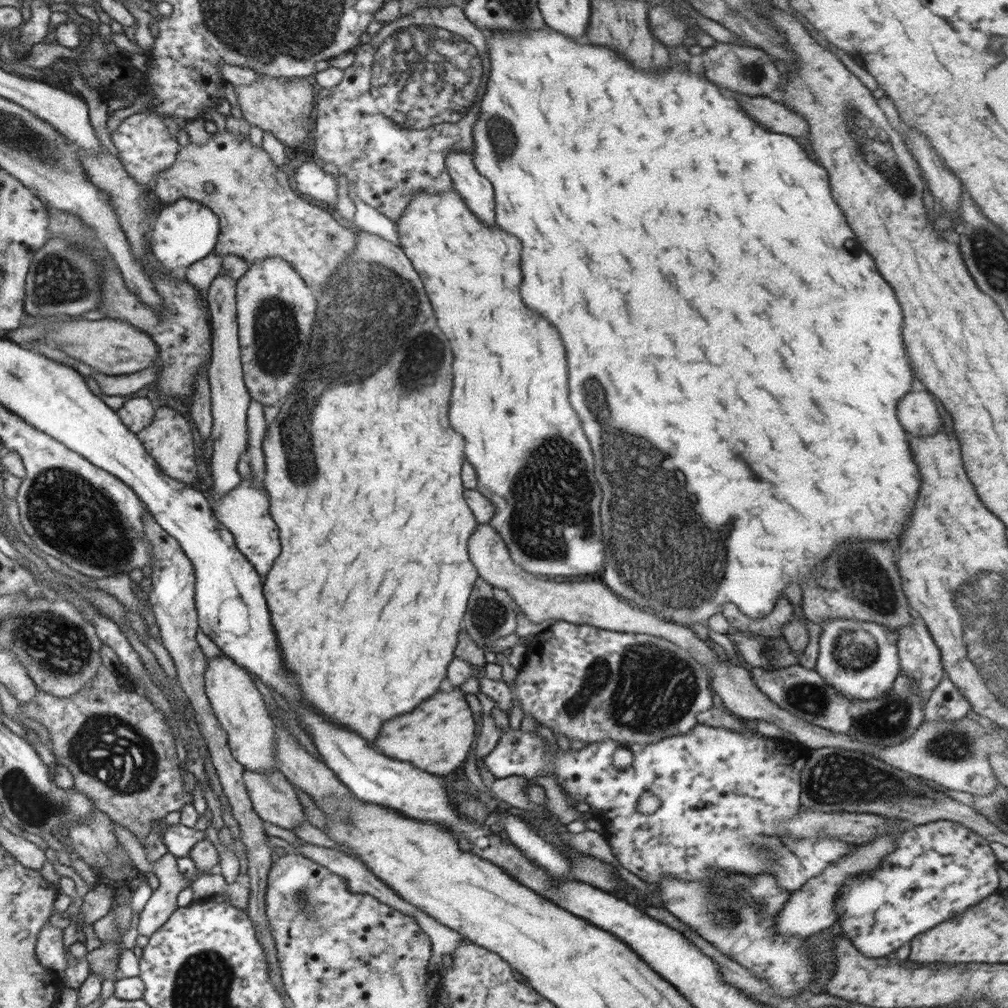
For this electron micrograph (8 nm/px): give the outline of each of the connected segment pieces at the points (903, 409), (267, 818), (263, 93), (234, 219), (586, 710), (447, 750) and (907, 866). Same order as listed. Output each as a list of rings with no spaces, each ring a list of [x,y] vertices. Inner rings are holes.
[[[928,391],[907,392],[898,404],[898,420],[908,434],[925,437],[942,429],[938,406]]]
[[[245,771],[248,797],[264,823],[292,830],[306,820],[306,813],[285,774]]]
[[[262,71],[256,73],[259,73],[259,77],[256,77],[253,83],[235,86],[235,94],[243,116],[251,126],[270,132],[283,144],[289,147],[300,146],[308,138],[310,114],[314,113],[311,105],[314,100],[311,79],[301,77],[280,82],[280,78],[267,76]]]
[[[225,129],[224,132],[213,132],[205,144],[190,141],[180,147],[175,163],[158,171],[152,190],[164,202],[176,203],[180,199],[188,199],[210,207],[219,217],[219,239],[215,252],[222,258],[240,256],[250,265],[262,263],[268,258],[284,259],[316,293],[316,290],[324,288],[322,284],[328,282],[328,278],[336,272],[334,268],[346,260],[352,248],[356,252],[358,241],[355,231],[340,225],[329,210],[298,197],[288,183],[289,174],[287,169],[273,163],[261,146],[254,146],[248,139],[241,139]]]
[[[560,620],[538,633],[526,647],[525,667],[518,670],[514,688],[500,679],[492,680],[482,674],[479,677],[480,691],[494,700],[496,708],[508,716],[514,700],[518,700],[524,715],[532,716],[540,727],[550,728],[556,738],[562,734],[570,741],[576,739],[588,745],[608,739],[616,741],[620,747],[652,744],[665,737],[690,732],[698,724],[698,714],[713,706],[710,678],[704,664],[692,660],[689,648],[682,648],[672,640]]]
[[[459,687],[449,693],[436,691],[412,712],[388,720],[388,724],[380,728],[374,745],[390,759],[411,763],[432,774],[450,774],[464,765],[478,738],[478,728],[465,695]]]
[[[938,820],[936,822],[929,822],[928,824],[920,824],[911,826],[906,832],[900,835],[900,839],[896,841],[896,849],[892,850],[892,853],[882,861],[882,866],[875,868],[874,870],[861,871],[858,876],[849,878],[845,885],[840,889],[837,899],[835,900],[835,907],[837,910],[837,919],[842,926],[843,933],[846,938],[860,951],[864,956],[868,958],[882,958],[886,957],[890,952],[896,952],[900,946],[904,946],[908,940],[912,940],[916,934],[920,932],[926,932],[930,930],[934,924],[940,924],[944,922],[946,918],[952,918],[956,914],[962,914],[964,910],[968,910],[970,906],[978,904],[982,898],[986,898],[988,894],[992,894],[994,890],[997,890],[999,877],[996,868],[1001,867],[995,856],[992,848],[990,848],[991,842],[986,840],[983,836],[976,834],[973,830],[966,828],[963,824],[952,822],[951,820]]]

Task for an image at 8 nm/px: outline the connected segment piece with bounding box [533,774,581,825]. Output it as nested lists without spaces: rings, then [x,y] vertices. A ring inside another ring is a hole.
[[[550,774],[540,779],[537,776],[533,783],[545,789],[546,808],[559,819],[560,824],[567,825],[579,820],[581,812],[567,802],[562,787],[557,782],[556,774]]]

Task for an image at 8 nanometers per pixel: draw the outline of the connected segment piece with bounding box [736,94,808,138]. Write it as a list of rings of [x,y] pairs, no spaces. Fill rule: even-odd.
[[[740,94],[736,96],[740,106],[750,114],[758,124],[766,126],[772,132],[788,134],[788,136],[806,136],[808,134],[807,120],[803,116],[798,116],[793,110],[788,110],[782,104],[776,104],[768,98],[772,96],[750,96]]]

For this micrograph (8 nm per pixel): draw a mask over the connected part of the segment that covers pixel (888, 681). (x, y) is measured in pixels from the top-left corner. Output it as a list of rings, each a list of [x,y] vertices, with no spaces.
[[[830,619],[821,627],[815,671],[826,683],[853,701],[873,701],[890,692],[901,672],[898,631],[878,623],[850,619]]]

